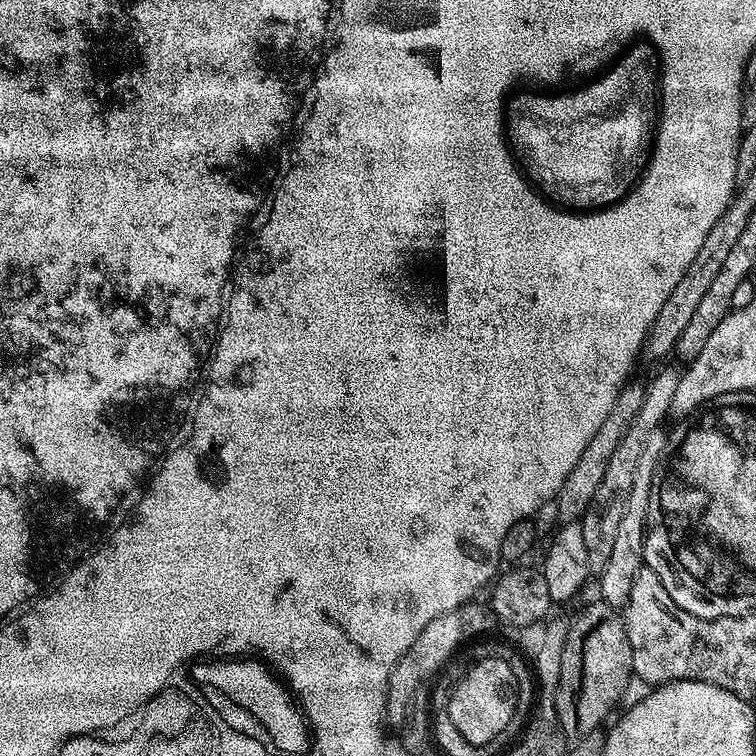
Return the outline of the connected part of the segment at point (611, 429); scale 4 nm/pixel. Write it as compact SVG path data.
M643 383L632 386L630 384L620 392L610 414L606 414L606 422L602 422L602 426L598 426L598 434L594 434L594 438L590 438L586 450L582 450L582 455L578 457L578 463L575 464L574 470L570 470L566 482L562 482L562 490L556 495L554 501L558 510L558 521L561 525L577 523L590 506L590 502L594 498L594 490L598 490L598 486L602 482L602 474L606 474L606 465L614 455L614 450L618 450L618 442L622 442L626 430L630 430L630 426L638 414L638 406L642 406L644 389Z

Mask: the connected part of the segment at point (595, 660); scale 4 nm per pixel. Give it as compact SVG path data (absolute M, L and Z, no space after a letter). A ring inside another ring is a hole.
M613 614L608 619L598 622L594 630L584 640L582 650L582 690L578 694L577 733L597 731L600 723L618 708L626 682L633 676L632 651L626 626L619 615Z

